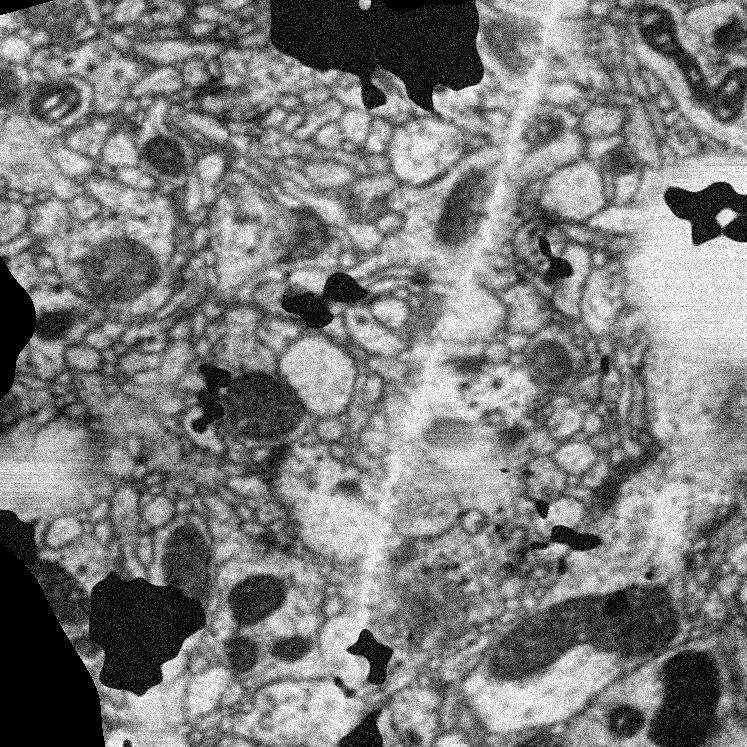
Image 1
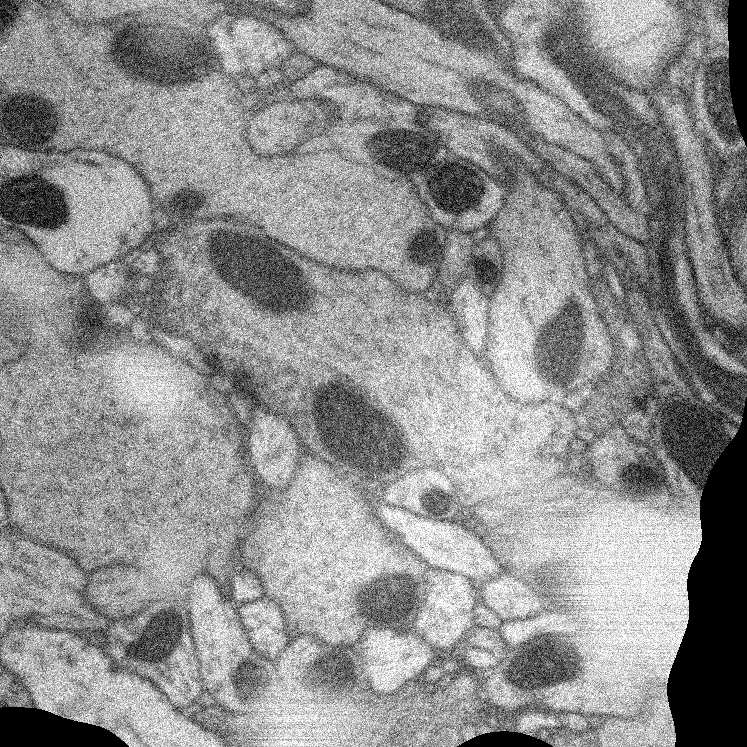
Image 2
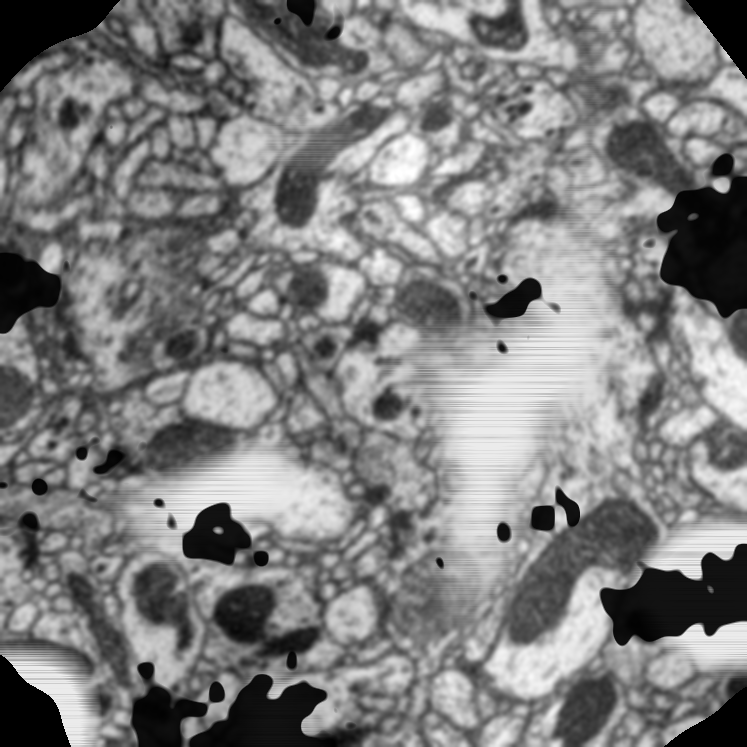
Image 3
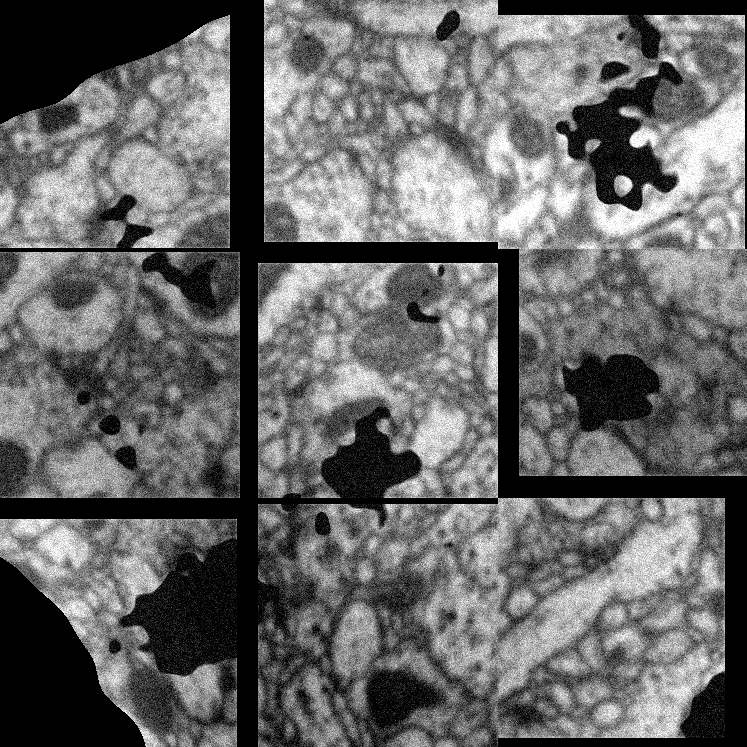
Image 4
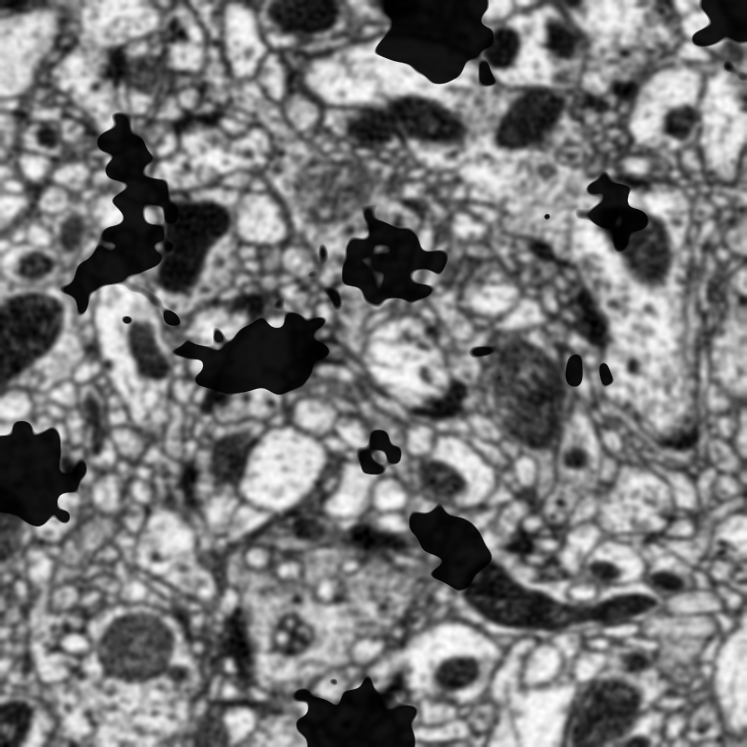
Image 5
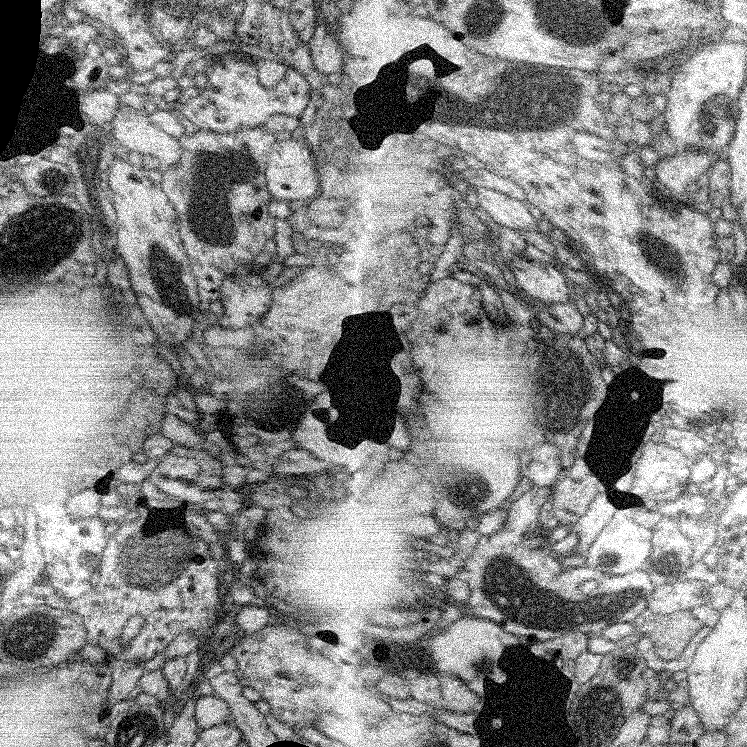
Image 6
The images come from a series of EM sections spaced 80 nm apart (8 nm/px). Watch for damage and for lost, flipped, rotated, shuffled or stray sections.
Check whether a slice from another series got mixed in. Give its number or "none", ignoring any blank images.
2

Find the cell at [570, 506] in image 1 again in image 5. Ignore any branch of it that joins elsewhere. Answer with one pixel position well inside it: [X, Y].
[468, 231]

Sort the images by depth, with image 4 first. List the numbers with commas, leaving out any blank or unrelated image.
4, 5, 6, 3, 1

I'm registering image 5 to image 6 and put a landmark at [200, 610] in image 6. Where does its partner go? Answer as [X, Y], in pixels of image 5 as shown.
[190, 710]

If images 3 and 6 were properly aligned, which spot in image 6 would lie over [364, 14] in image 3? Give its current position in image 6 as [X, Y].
[654, 697]

